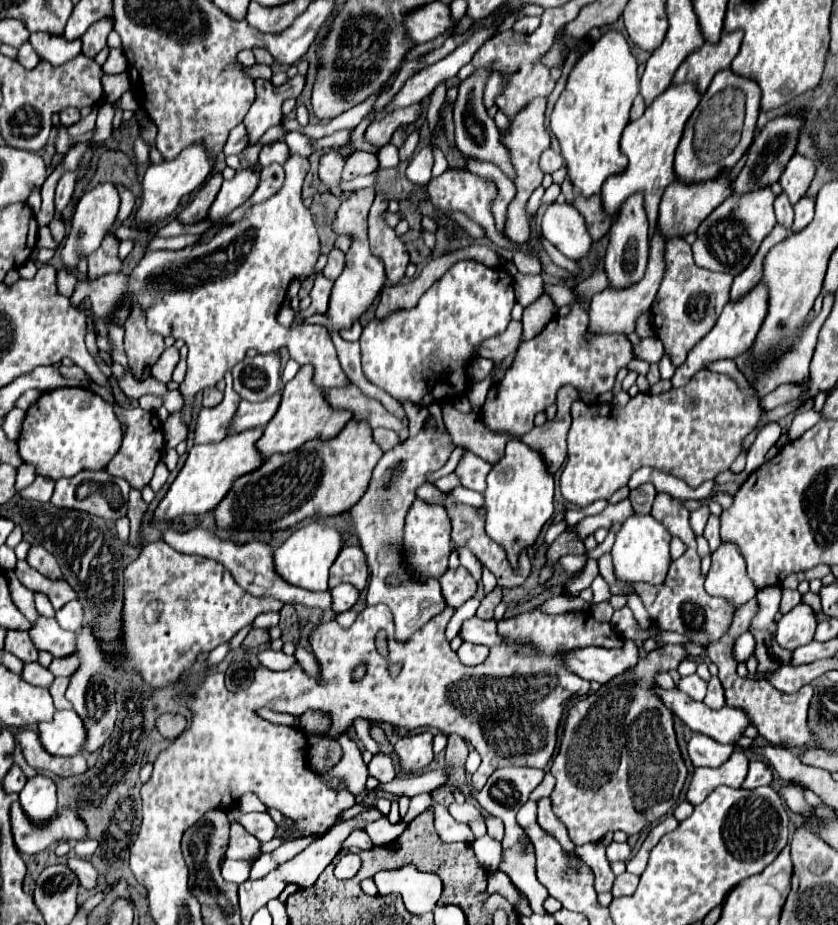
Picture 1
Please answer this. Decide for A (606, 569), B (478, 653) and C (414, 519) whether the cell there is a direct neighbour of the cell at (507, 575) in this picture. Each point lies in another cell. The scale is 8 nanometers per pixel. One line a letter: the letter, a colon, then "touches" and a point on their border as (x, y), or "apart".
A: apart
B: apart
C: touches (450, 523)

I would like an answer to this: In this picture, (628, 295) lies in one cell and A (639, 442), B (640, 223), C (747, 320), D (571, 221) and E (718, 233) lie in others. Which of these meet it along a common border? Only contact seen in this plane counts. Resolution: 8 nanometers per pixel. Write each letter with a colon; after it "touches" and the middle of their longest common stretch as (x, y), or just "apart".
A: apart
B: touches (642, 276)
C: apart
D: apart
E: apart

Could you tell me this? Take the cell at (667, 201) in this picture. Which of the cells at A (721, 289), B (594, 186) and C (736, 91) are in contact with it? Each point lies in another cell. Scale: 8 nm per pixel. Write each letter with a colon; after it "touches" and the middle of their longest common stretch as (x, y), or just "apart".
A: touches (674, 236)
B: apart
C: touches (701, 181)

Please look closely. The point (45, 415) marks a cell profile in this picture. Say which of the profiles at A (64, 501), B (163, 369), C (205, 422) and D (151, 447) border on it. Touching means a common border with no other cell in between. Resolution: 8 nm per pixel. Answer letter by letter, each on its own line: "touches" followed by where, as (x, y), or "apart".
A: touches (80, 471)
B: apart
C: apart
D: touches (122, 436)

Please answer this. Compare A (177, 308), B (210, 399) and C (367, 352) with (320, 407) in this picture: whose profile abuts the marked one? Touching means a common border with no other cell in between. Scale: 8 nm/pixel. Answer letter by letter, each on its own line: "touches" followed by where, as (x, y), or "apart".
A: touches (312, 375)
B: apart
C: apart

